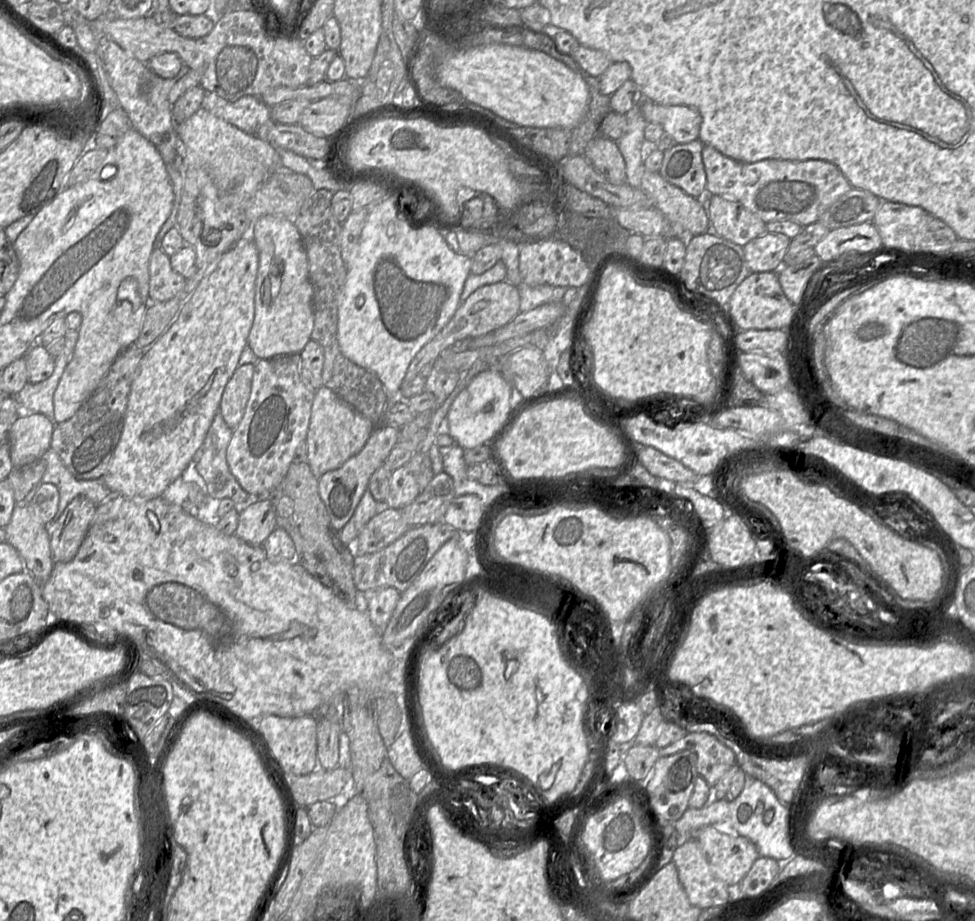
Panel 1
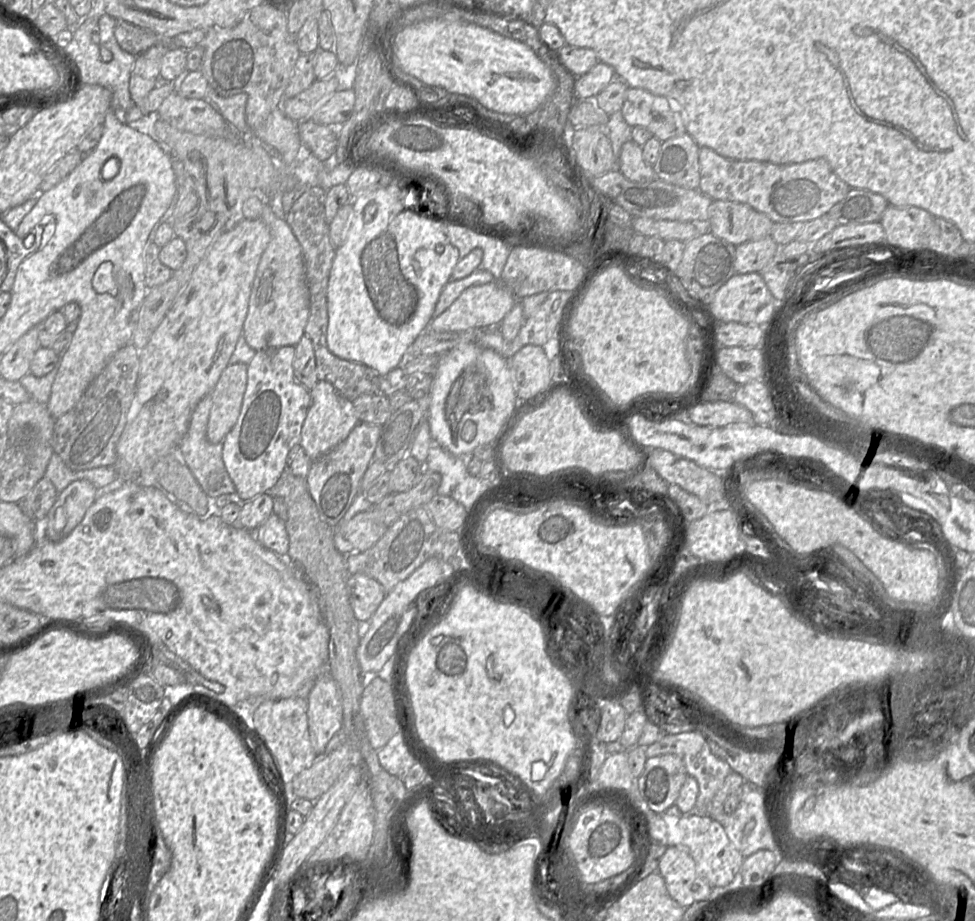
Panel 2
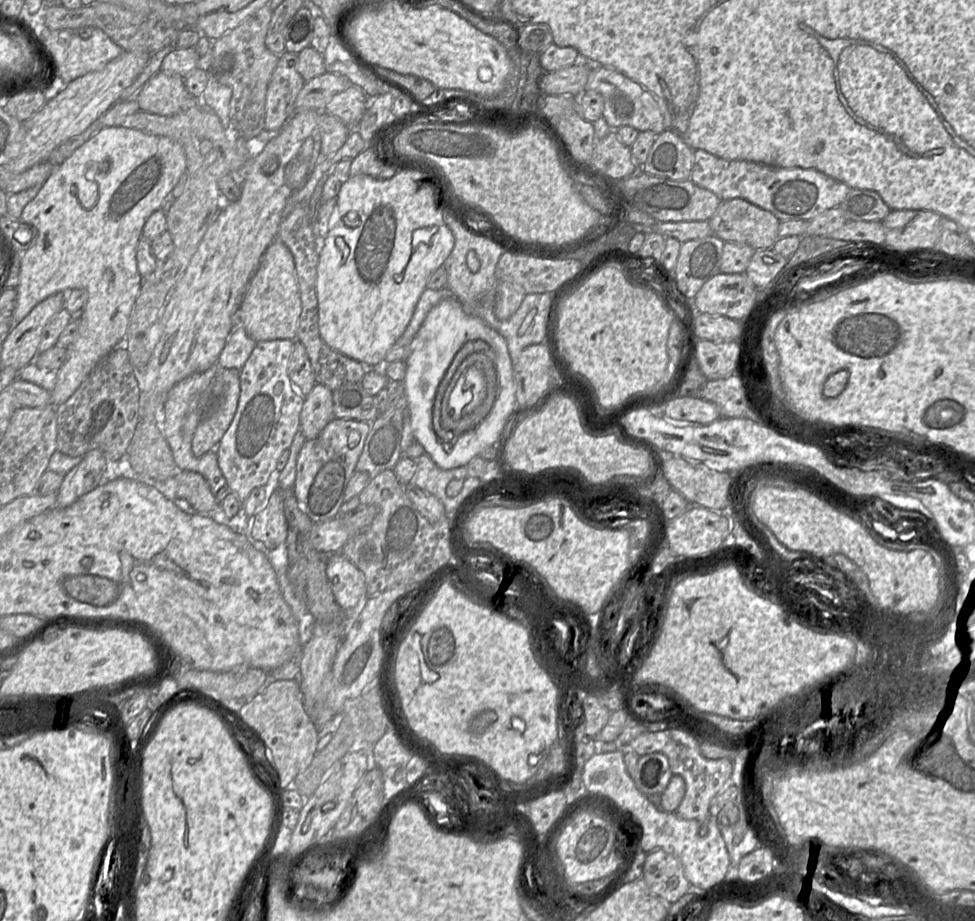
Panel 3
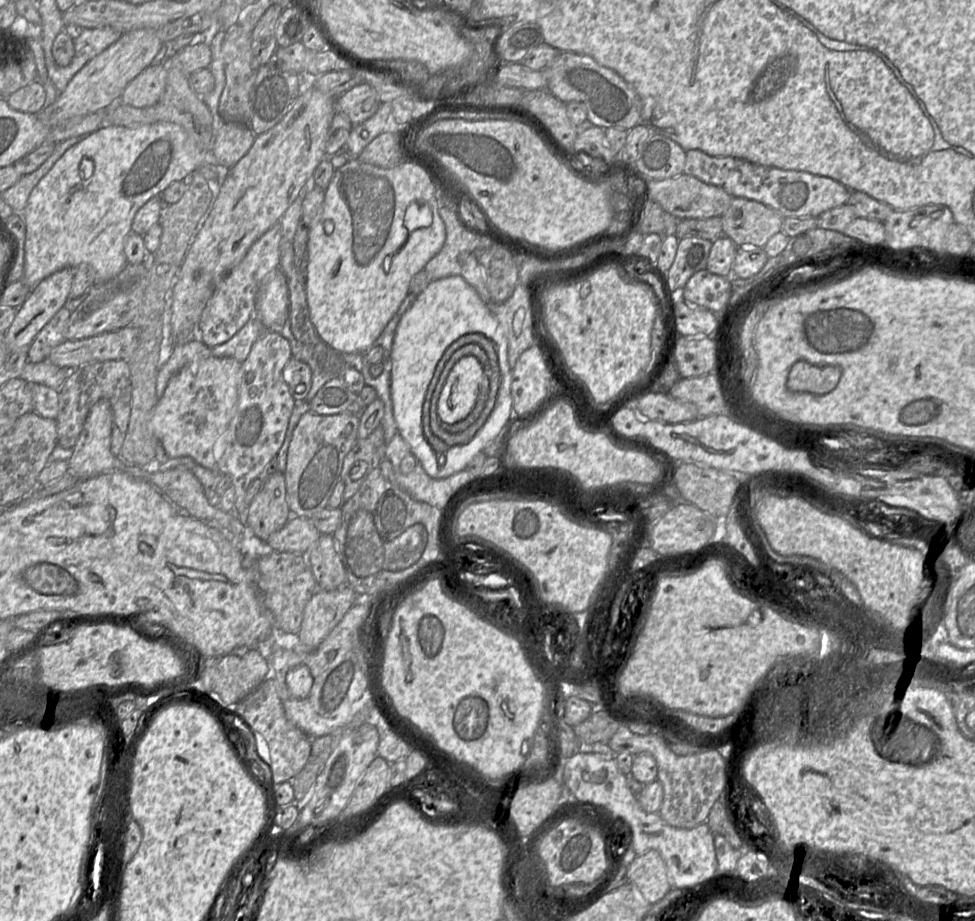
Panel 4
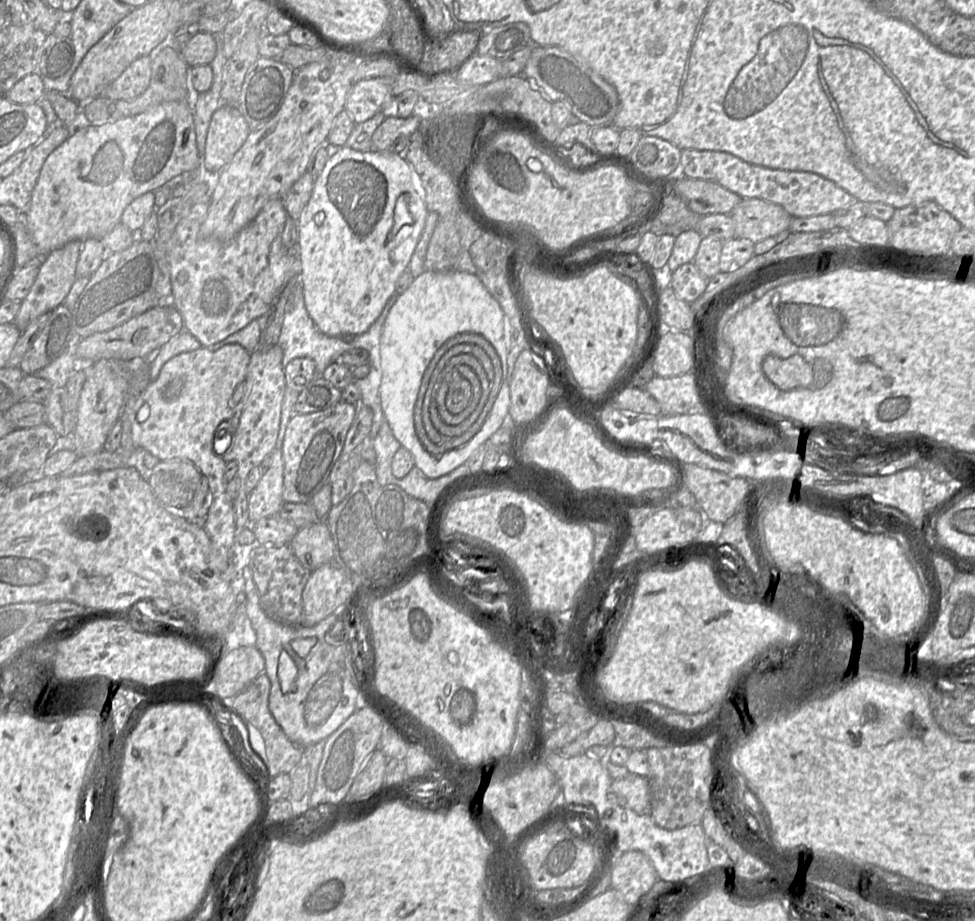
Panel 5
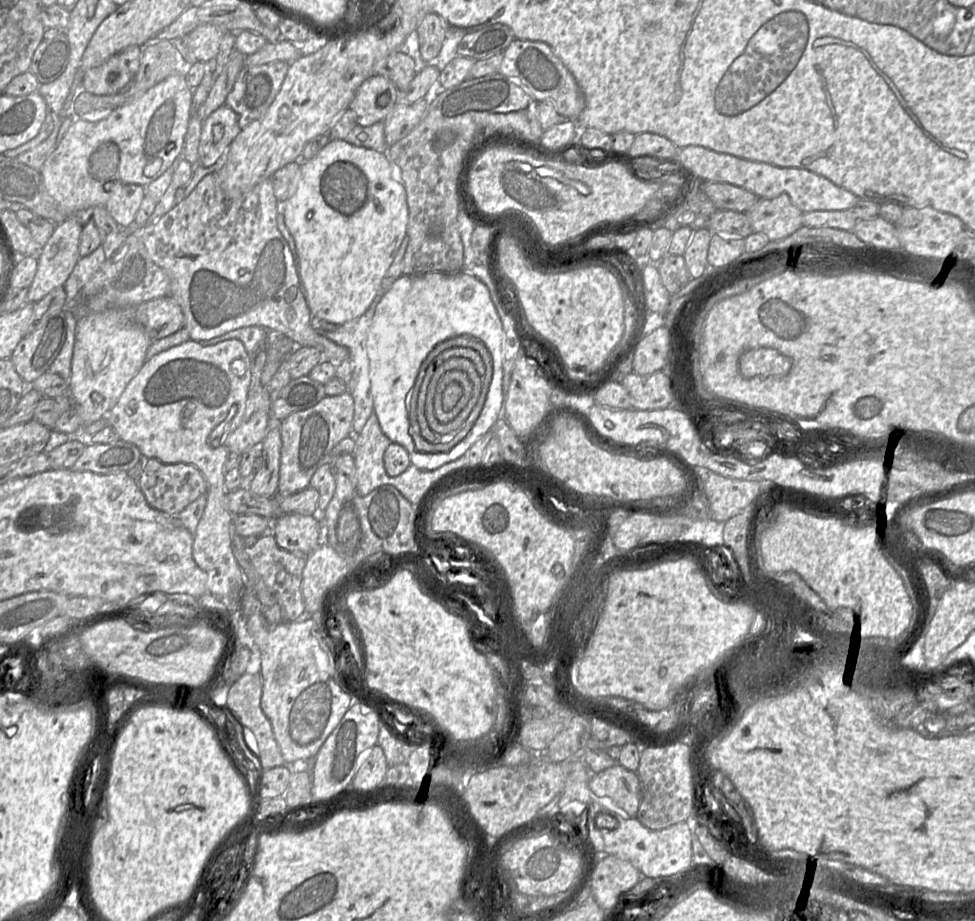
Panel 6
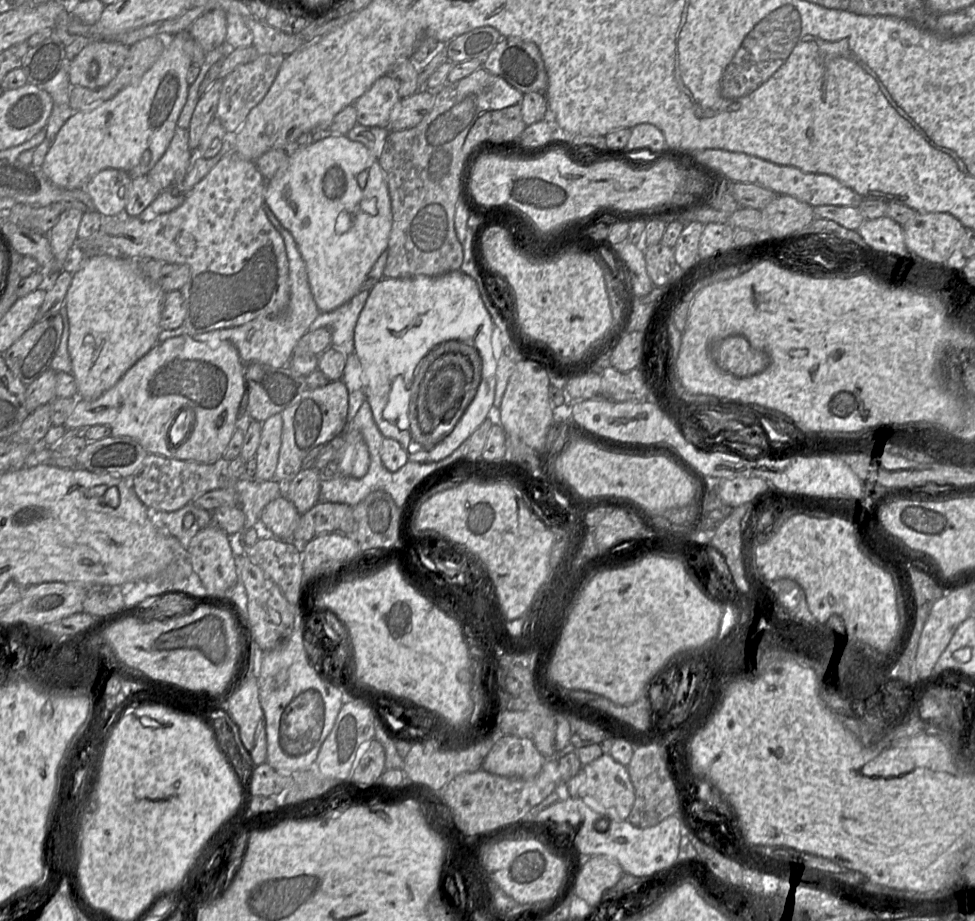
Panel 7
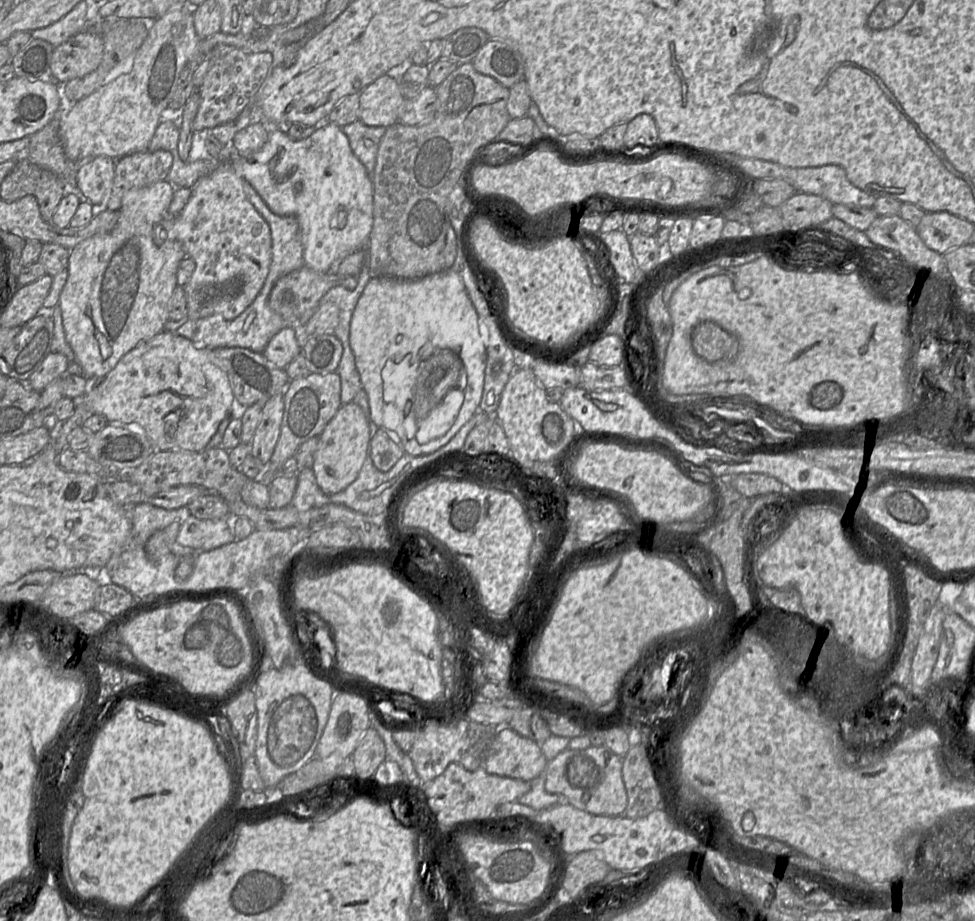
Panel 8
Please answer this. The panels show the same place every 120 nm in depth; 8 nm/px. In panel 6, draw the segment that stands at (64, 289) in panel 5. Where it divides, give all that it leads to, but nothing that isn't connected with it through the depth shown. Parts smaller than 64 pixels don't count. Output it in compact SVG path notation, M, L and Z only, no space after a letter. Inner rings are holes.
M73 217L55 224L54 231L37 255L37 271L28 288L27 302L37 303L53 289L64 286L79 260L82 225Z

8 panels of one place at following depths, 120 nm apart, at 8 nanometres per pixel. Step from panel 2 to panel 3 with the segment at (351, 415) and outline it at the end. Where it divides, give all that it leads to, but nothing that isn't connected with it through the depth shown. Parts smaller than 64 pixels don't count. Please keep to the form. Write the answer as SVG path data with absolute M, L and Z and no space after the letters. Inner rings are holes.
M315 383L304 399L299 429L306 440L312 440L317 438L334 418L332 390L323 384Z

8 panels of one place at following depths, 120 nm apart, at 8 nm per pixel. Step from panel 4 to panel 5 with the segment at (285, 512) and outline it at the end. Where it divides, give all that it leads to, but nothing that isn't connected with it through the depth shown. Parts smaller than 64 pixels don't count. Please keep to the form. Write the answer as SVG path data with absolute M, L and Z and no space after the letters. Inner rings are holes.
M275 447L270 453L271 464L254 490L248 494L250 523L277 514L283 503L284 462L282 449Z

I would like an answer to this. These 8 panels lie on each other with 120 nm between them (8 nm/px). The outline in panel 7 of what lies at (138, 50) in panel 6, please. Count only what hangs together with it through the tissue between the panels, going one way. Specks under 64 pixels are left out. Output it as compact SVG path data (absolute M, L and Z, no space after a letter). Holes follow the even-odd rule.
M90 40L71 61L71 86L89 89L106 86L117 75L128 52L128 46L116 41Z

